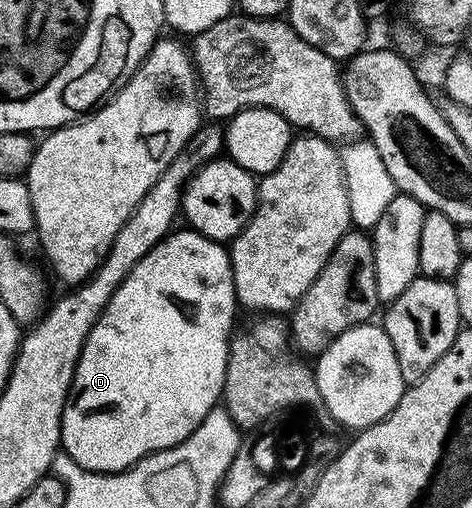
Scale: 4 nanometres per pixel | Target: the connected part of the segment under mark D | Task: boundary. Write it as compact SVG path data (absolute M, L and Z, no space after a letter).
M191 229L173 230L134 269L130 269L130 277L122 281L122 285L110 297L102 317L90 329L90 337L86 337L86 345L80 354L80 360L76 366L76 372L72 378L72 388L68 391L68 403L64 406L62 421L60 422L60 441L62 449L83 471L98 471L101 473L115 473L127 471L129 467L156 451L165 451L190 437L198 425L221 402L224 394L224 378L228 368L228 348L233 338L232 322L236 319L238 304L236 290L234 289L234 277L232 276L232 256L226 250L225 244L215 243L213 239L207 239Z

